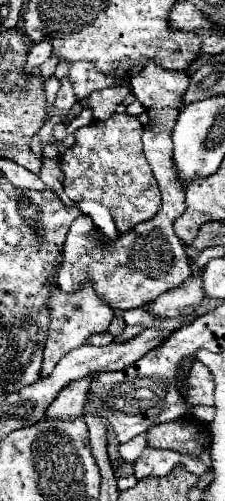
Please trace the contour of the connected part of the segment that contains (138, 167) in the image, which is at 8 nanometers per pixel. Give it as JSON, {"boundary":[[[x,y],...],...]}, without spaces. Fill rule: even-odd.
{"boundary":[[[114,113],[106,121],[92,121],[90,125],[76,129],[74,145],[60,157],[64,193],[72,201],[92,199],[108,207],[118,233],[128,233],[138,223],[152,219],[162,205],[154,173],[146,157],[142,157],[140,133],[142,125],[136,117]]]}

